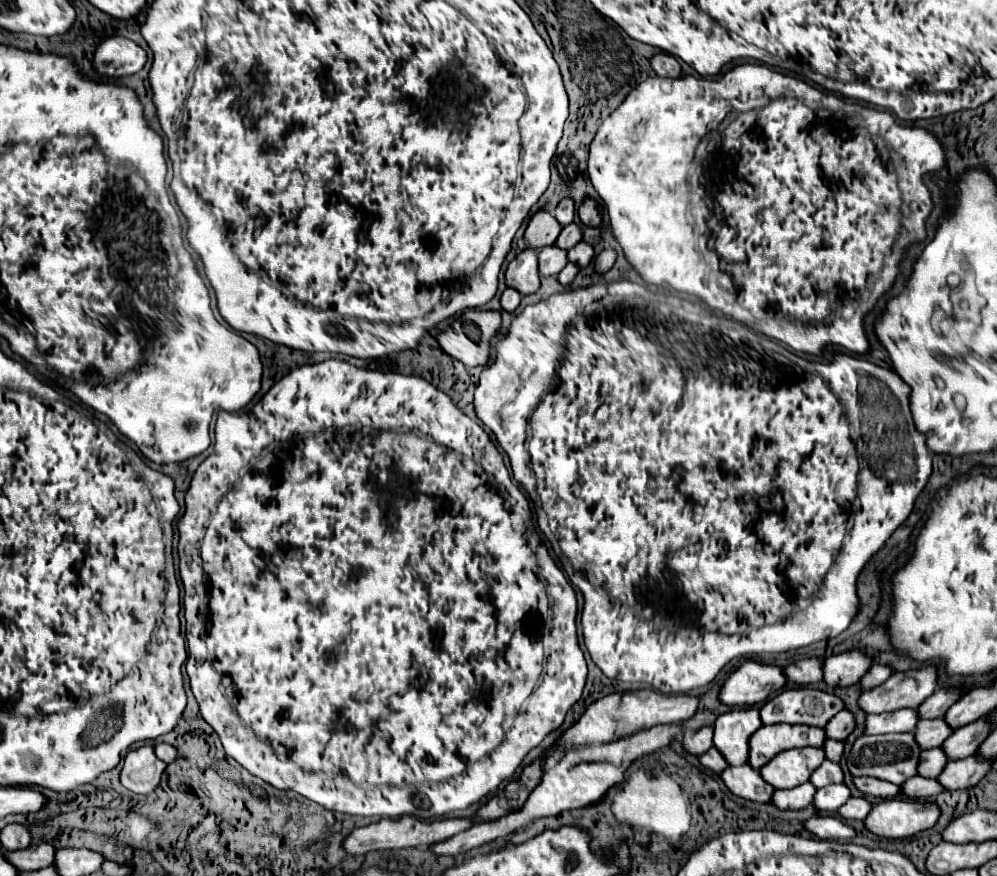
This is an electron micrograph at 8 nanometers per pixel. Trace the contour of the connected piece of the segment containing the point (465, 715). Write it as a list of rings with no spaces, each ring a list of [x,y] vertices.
[[[329,359],[323,363],[303,365],[303,367],[293,369],[279,383],[275,383],[249,411],[219,413],[217,425],[215,425],[213,455],[209,455],[197,467],[191,479],[191,487],[185,493],[185,515],[181,517],[177,527],[179,527],[179,575],[185,585],[187,675],[191,681],[191,691],[199,701],[203,719],[215,729],[227,755],[233,757],[239,765],[243,765],[249,773],[253,773],[255,777],[263,779],[265,783],[277,789],[293,789],[305,795],[307,799],[323,805],[325,809],[347,813],[347,815],[359,815],[359,817],[379,815],[387,819],[397,819],[403,815],[411,815],[419,819],[429,819],[433,815],[461,811],[473,803],[479,803],[485,795],[489,795],[505,779],[509,779],[515,773],[515,769],[521,765],[523,757],[533,747],[537,747],[545,735],[555,731],[563,723],[567,711],[581,699],[585,679],[587,679],[587,663],[577,641],[577,629],[575,629],[577,595],[575,595],[573,585],[567,581],[563,571],[557,569],[553,559],[549,559],[553,565],[551,569],[553,577],[549,577],[547,569],[543,573],[543,567],[537,561],[537,547],[543,547],[543,545],[535,531],[537,525],[529,507],[529,499],[509,477],[509,471],[503,463],[503,455],[491,443],[491,437],[487,435],[487,431],[479,423],[469,419],[465,413],[461,413],[443,391],[435,389],[431,383],[427,383],[425,379],[417,375],[383,373],[381,369],[358,368],[341,359]]]

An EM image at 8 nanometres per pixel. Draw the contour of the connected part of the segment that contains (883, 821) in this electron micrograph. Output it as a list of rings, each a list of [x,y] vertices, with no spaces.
[[[885,799],[875,803],[865,817],[865,829],[877,837],[903,839],[919,831],[931,829],[939,819],[939,807],[925,801]]]

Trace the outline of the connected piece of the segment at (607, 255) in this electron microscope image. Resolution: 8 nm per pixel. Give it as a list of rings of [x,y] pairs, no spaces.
[[[613,249],[601,251],[601,253],[597,255],[597,259],[595,259],[595,271],[597,271],[597,273],[605,273],[607,269],[613,267],[615,259],[617,259],[617,253],[615,253]]]

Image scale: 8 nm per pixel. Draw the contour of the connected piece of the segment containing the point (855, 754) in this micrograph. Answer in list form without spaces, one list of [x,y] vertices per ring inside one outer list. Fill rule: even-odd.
[[[889,733],[889,735],[863,735],[857,737],[847,755],[847,769],[853,777],[875,777],[895,785],[901,785],[905,779],[917,775],[917,755],[921,749],[917,747],[913,733]]]

